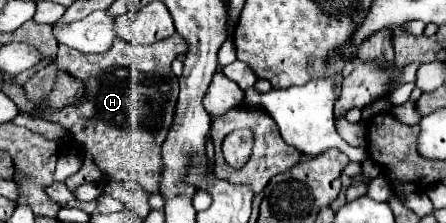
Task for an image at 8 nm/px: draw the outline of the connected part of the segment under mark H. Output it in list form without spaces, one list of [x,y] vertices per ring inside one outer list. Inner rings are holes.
[[[174,33],[166,39],[160,39],[152,45],[136,45],[136,47],[124,39],[118,39],[110,51],[98,53],[98,55],[78,53],[76,49],[68,49],[68,47],[60,45],[58,59],[40,69],[24,85],[26,99],[36,103],[36,111],[32,111],[30,117],[46,119],[50,123],[58,123],[64,129],[68,129],[72,147],[78,149],[78,153],[84,159],[80,171],[74,173],[72,177],[68,177],[68,181],[66,181],[68,189],[74,189],[84,183],[104,184],[104,182],[111,181],[134,181],[134,183],[140,183],[144,187],[144,191],[148,191],[148,193],[160,193],[160,187],[158,187],[158,177],[160,177],[160,167],[162,167],[160,147],[172,125],[172,115],[174,115],[174,107],[176,107],[176,99],[178,99],[178,77],[174,77],[170,63],[174,61],[174,57],[178,53],[182,53],[182,49],[186,49],[186,43],[182,41],[182,37],[178,33]],[[59,71],[67,71],[72,77],[82,79],[86,95],[82,95],[82,99],[78,99],[78,105],[68,105],[62,109],[52,109],[50,105],[46,105]]]

